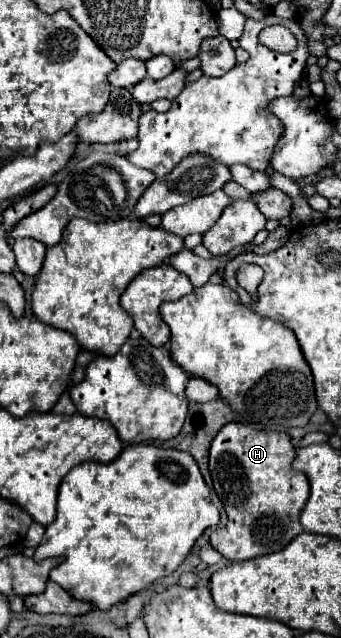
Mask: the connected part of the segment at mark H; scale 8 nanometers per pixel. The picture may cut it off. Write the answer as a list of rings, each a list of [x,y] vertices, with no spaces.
[[[230,422],[210,446],[210,474],[214,490],[224,504],[228,524],[210,534],[210,544],[228,560],[248,560],[272,554],[304,532],[300,512],[310,496],[306,474],[292,468],[296,448],[284,432],[254,430]]]

